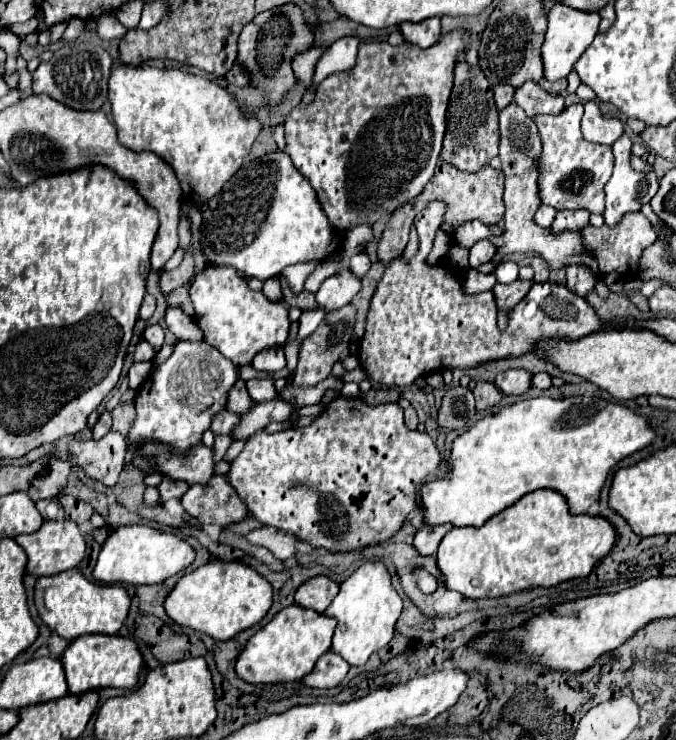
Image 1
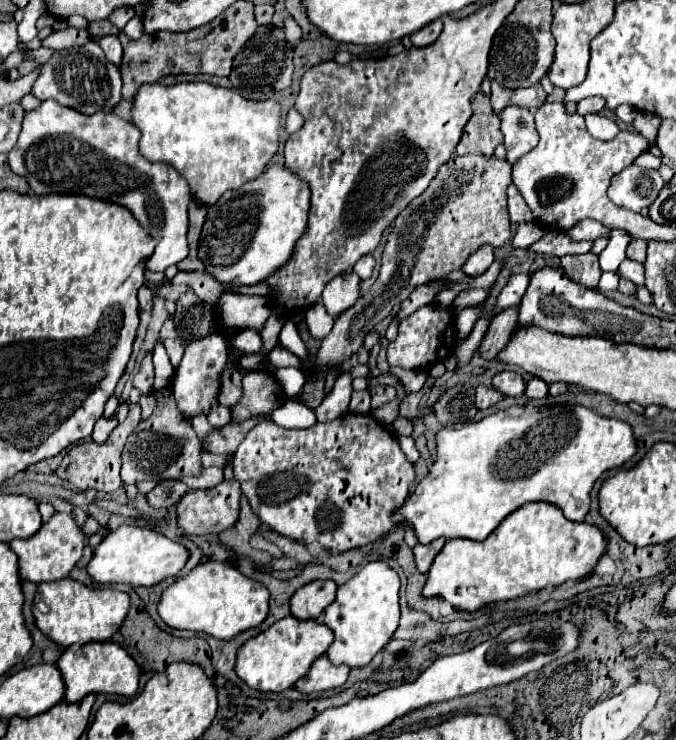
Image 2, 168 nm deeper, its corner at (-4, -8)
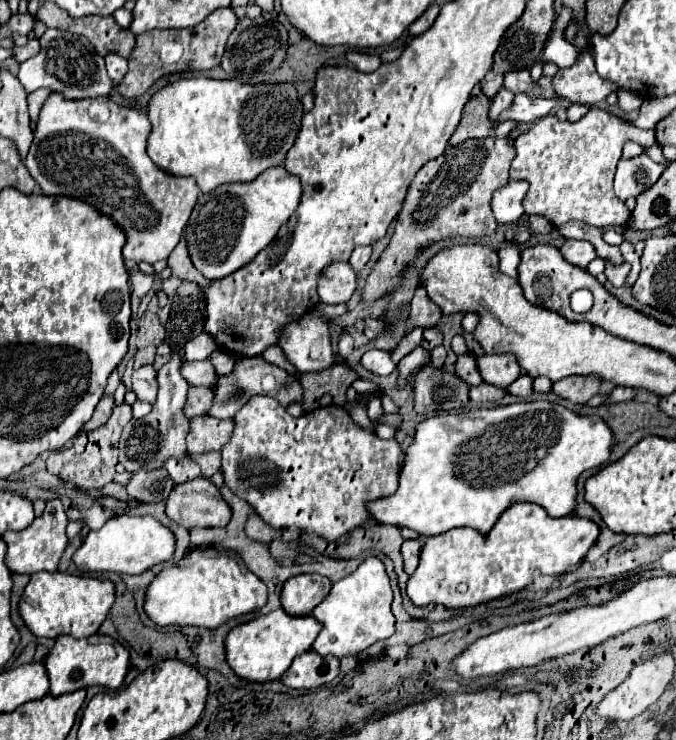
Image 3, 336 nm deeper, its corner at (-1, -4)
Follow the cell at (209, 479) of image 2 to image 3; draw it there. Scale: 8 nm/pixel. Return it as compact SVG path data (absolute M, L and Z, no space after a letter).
M171 458L167 464L165 464L169 476L173 478L175 484L181 484L181 482L187 482L191 478L197 478L201 474L201 468L191 460L191 458L185 458L185 460L175 460Z

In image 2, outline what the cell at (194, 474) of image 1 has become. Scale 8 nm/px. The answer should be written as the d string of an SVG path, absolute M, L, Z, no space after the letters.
M164 386L156 392L156 410L148 420L142 420L138 428L128 436L124 452L122 452L122 482L136 484L140 480L168 480L184 476L196 476L202 470L200 464L202 446L192 430L190 422L178 414L178 406L174 406L174 394L170 394L170 386Z

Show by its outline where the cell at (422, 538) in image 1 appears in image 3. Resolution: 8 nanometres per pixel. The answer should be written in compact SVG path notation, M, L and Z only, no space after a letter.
M419 536L415 540L405 540L403 542L403 560L405 560L405 572L411 576L415 572L415 568L419 566L419 556L421 556L421 548L425 544L427 538Z

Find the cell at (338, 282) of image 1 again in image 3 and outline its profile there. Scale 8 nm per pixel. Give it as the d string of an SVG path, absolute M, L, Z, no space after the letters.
M347 262L329 266L319 280L319 298L323 304L343 304L357 288L355 270Z

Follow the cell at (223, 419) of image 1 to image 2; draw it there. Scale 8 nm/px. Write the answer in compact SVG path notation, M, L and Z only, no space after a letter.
M214 406L214 410L210 410L210 414L208 414L208 422L212 424L212 426L226 426L226 424L230 424L230 410L226 408L226 406Z

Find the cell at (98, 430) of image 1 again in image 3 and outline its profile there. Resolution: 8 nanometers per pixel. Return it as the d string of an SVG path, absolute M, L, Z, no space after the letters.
M103 396L93 412L93 418L83 426L83 430L95 430L95 428L103 426L103 422L109 420L111 412L113 412L113 396Z

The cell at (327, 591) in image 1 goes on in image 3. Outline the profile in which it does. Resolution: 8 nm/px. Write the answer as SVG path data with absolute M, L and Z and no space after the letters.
M301 574L289 578L281 592L281 606L291 616L309 616L315 606L329 594L331 582L321 574Z

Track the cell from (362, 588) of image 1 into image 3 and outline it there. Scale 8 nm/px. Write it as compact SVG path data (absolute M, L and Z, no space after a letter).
M369 556L347 578L333 584L325 600L313 610L313 616L323 624L313 650L321 656L333 654L337 658L355 656L373 646L379 640L387 640L395 632L395 618L391 614L391 586L383 562L377 556Z

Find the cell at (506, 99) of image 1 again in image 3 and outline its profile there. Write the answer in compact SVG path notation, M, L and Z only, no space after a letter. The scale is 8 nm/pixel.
M493 70L481 80L481 90L487 98L495 98L501 86L503 86L503 74L495 74Z

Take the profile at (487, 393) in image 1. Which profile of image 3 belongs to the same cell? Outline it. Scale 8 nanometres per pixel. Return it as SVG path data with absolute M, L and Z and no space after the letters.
M483 382L483 384L475 386L475 388L471 388L469 396L471 396L471 402L475 402L475 404L485 404L485 402L495 402L495 400L503 398L503 396L505 396L505 390Z

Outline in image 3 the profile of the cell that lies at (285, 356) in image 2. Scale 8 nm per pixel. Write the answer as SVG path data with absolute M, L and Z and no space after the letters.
M315 310L303 316L301 322L283 326L277 346L301 374L323 372L335 364L329 344L329 322Z

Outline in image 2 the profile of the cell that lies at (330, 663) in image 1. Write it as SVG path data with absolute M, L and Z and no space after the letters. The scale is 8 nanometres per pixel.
M320 656L308 670L308 674L304 678L300 678L294 686L296 690L300 690L302 694L310 694L310 692L322 692L322 690L332 690L338 688L346 682L350 668L348 666L336 666L332 664L326 656Z

